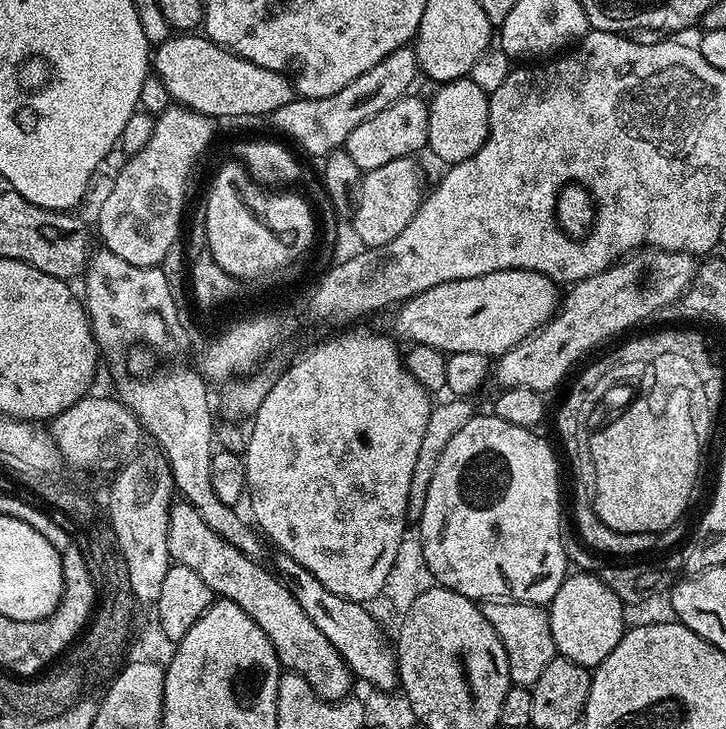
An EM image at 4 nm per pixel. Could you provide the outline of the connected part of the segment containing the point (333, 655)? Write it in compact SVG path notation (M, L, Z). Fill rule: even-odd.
M173 503L168 523L168 555L175 563L190 566L190 570L194 570L194 574L198 574L198 578L202 578L217 597L242 606L242 610L258 622L262 634L266 634L266 638L270 638L270 646L274 646L281 669L306 678L306 682L324 700L343 700L351 693L348 691L354 685L354 677L342 654L338 654L326 639L326 634L306 618L306 610L298 606L298 598L294 598L288 585L271 571L268 573L259 561L246 558L242 550L234 550L230 542L218 538L190 503Z

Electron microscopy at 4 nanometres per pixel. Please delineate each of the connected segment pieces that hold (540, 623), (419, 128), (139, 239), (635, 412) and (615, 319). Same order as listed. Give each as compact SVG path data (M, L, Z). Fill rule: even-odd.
M486 600L480 604L480 609L486 622L490 622L490 626L494 626L494 634L498 634L498 638L506 650L509 681L517 688L531 688L538 682L542 670L546 670L546 666L550 666L550 662L558 655L554 646L554 634L550 634L547 607L539 604L523 604L517 600Z
M409 94L401 100L395 100L386 110L374 114L374 118L366 118L362 126L354 126L350 130L350 138L346 138L343 149L354 158L361 173L374 170L378 166L386 166L386 162L394 162L394 158L412 156L416 152L424 152L428 146L428 100L425 97Z
M179 106L167 108L155 121L150 142L138 154L129 156L100 204L99 243L125 262L143 268L160 266L166 252L178 244L188 175L216 132L213 117Z
M668 396L668 400L660 400L660 404L648 404L647 398L640 400L640 405L633 408L630 404L623 409L621 416L616 416L609 422L605 428L600 428L591 433L588 437L590 455L594 460L594 469L597 475L596 495L592 497L592 508L598 514L598 518L602 522L606 522L606 526L610 526L610 530L618 530L619 532L650 532L653 534L661 534L667 528L672 528L680 520L680 515L688 508L688 499L692 496L692 487L696 484L696 475L700 472L700 459L702 453L696 448L696 435L690 431L690 422L688 420L688 403L682 396Z
M645 248L637 250L624 257L606 270L594 274L590 278L580 280L571 285L568 292L563 293L556 313L538 330L531 332L522 342L510 350L506 350L495 361L494 380L500 383L501 389L526 386L526 390L534 390L541 394L548 394L551 388L556 388L564 380L564 375L587 354L591 348L599 346L603 340L640 324L643 320L654 315L662 308L679 301L692 283L698 267L697 257L691 252L667 252L661 248Z

